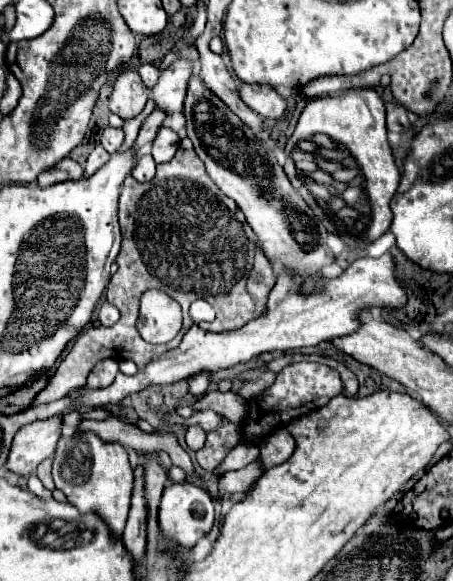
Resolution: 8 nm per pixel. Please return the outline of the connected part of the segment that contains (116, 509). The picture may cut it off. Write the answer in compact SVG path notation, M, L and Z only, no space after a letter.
M95 433L63 435L57 443L51 473L55 487L65 493L71 505L75 505L81 513L97 511L117 537L123 533L131 505L133 469L129 465L127 451L119 443L101 441Z

